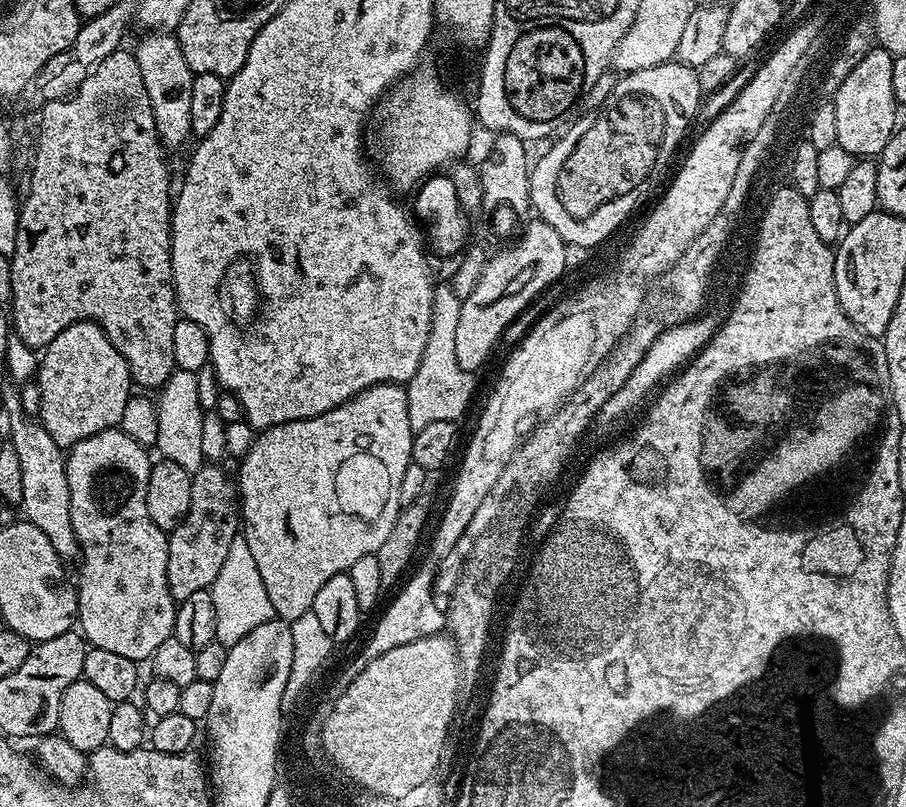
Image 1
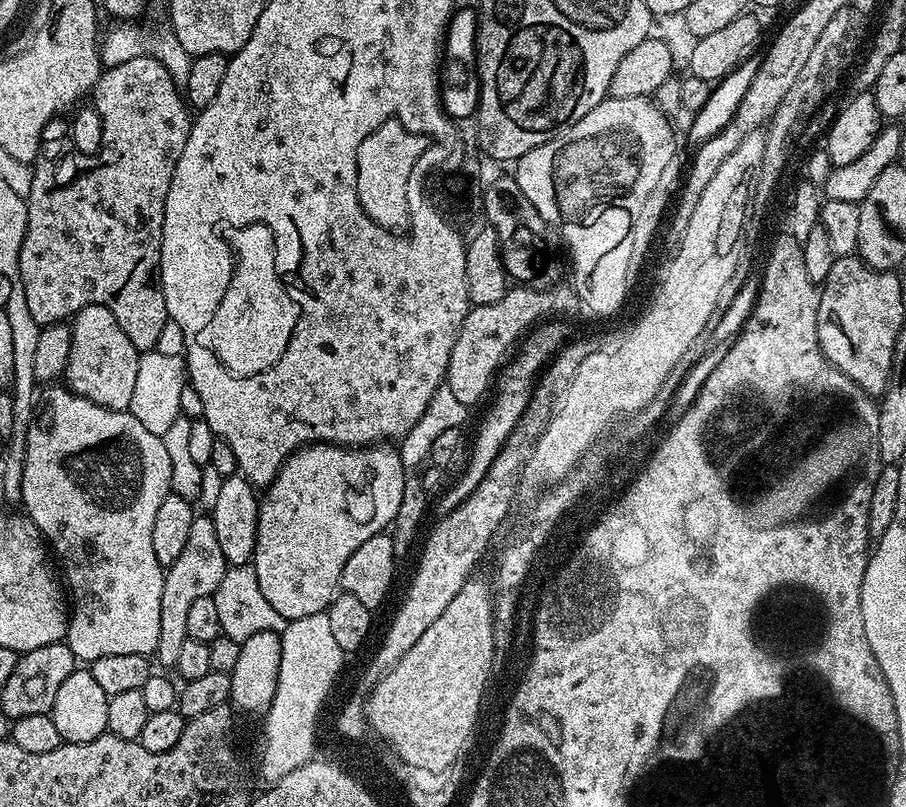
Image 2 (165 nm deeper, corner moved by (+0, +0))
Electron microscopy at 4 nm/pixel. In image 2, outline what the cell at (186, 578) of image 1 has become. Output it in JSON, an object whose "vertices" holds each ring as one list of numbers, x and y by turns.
{"vertices":[[197,515,194,526,190,526,190,534,186,537,186,547,180,557,166,569,164,585,162,586,162,630,158,634,158,646,154,653,155,659,168,667,175,669,178,653,182,642,188,639,186,634,186,617,190,615,190,605,197,598,206,598,216,591,218,582,226,574,229,562,222,554,218,543,214,522,207,515]]}

